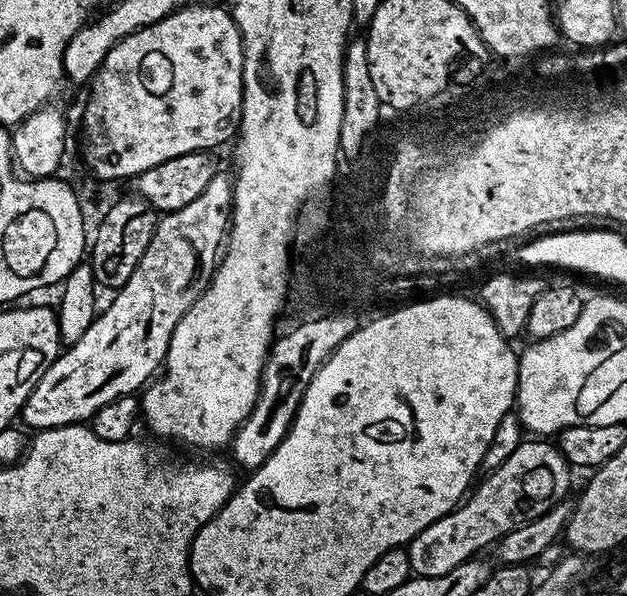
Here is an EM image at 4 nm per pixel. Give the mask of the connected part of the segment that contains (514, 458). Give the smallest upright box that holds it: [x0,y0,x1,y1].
[406,437,574,579]

